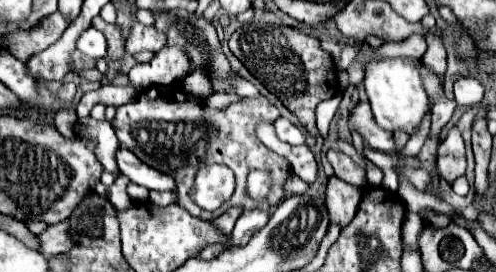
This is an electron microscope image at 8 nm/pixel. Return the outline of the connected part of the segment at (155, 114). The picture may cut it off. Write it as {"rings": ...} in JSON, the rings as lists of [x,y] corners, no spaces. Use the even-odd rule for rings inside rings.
{"rings":[[[181,83],[171,85],[171,93],[161,91],[159,87],[145,89],[145,95],[137,95],[135,101],[121,105],[115,117],[115,133],[121,147],[133,151],[141,161],[149,163],[161,173],[167,173],[177,179],[179,189],[179,205],[185,207],[191,215],[211,221],[221,217],[229,207],[243,207],[243,209],[273,209],[283,197],[283,183],[291,175],[291,167],[287,159],[279,157],[271,149],[267,149],[255,133],[257,121],[273,121],[279,117],[279,111],[273,103],[269,103],[263,95],[261,97],[243,97],[237,103],[231,103],[225,109],[211,109],[205,105],[203,99],[183,89]],[[211,163],[225,163],[233,169],[237,177],[237,189],[233,197],[223,203],[217,211],[203,211],[191,197],[189,191],[193,187],[193,179],[201,165]],[[251,169],[261,169],[271,173],[275,187],[269,197],[263,201],[251,201],[247,197],[247,173]]]}

